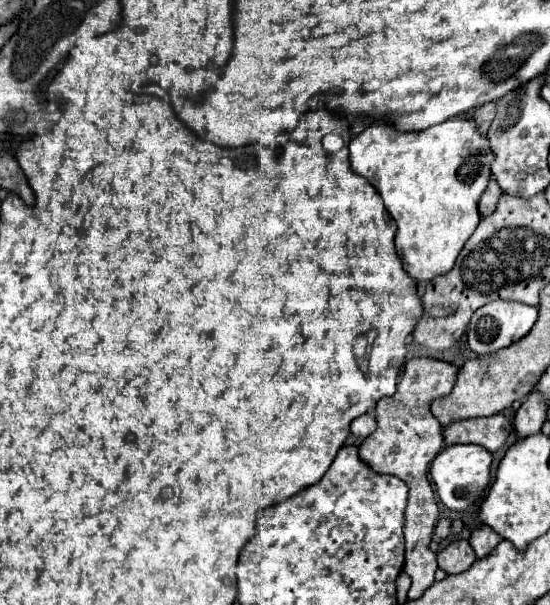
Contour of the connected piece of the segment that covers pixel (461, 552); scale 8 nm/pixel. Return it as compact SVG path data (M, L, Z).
M464 539L450 543L448 547L444 547L438 553L438 565L448 575L456 575L456 573L466 571L474 561L476 561L476 555L474 555L470 543Z

